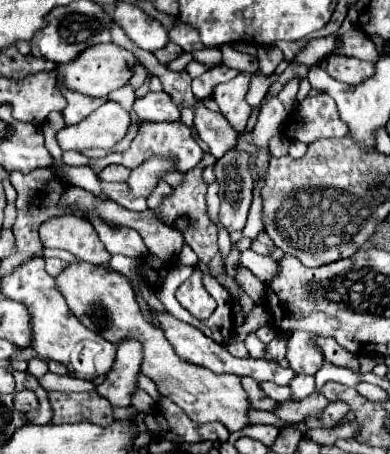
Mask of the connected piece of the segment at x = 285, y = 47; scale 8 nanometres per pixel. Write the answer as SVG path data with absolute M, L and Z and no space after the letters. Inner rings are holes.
M278 41L276 45L284 51L284 59L292 61L294 55L300 51L300 47L304 47L304 41Z

